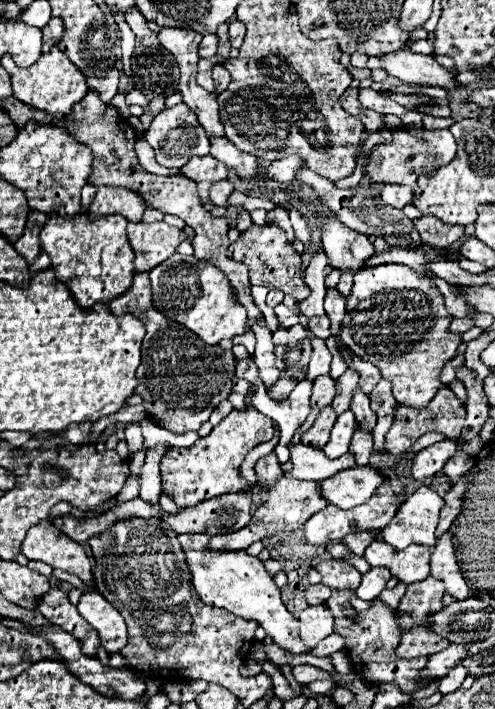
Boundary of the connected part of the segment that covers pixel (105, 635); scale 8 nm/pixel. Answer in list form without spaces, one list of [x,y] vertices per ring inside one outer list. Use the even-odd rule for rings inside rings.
[[[86,591],[78,603],[80,615],[98,631],[108,653],[120,653],[128,643],[126,623],[122,615],[98,591]]]

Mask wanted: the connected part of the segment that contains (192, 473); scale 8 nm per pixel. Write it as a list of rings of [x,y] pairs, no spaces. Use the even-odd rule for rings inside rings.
[[[248,403],[246,411],[232,411],[226,415],[220,425],[212,429],[208,437],[200,437],[192,447],[170,447],[162,457],[162,491],[174,503],[184,507],[194,507],[204,499],[212,499],[224,493],[238,493],[250,491],[250,485],[240,477],[240,463],[244,461],[246,453],[256,445],[270,441],[274,437],[274,427],[268,417],[258,413],[252,403]]]

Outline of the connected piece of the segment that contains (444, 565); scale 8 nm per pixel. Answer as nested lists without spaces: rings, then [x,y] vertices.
[[[444,533],[442,539],[436,543],[432,557],[430,557],[430,575],[434,579],[440,579],[446,587],[446,593],[450,593],[454,599],[464,601],[470,597],[470,589],[466,579],[462,577],[460,565],[454,557],[454,547],[452,547],[452,535]]]

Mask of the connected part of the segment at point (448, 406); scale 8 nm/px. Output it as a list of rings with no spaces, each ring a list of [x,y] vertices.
[[[442,385],[436,391],[434,399],[428,405],[424,405],[424,407],[404,407],[404,405],[396,405],[396,409],[394,409],[394,421],[392,423],[394,425],[396,423],[402,423],[402,429],[390,429],[386,433],[386,451],[392,453],[394,457],[402,459],[406,455],[406,451],[412,447],[412,443],[420,435],[424,435],[428,431],[438,431],[438,433],[444,433],[450,439],[456,439],[456,437],[460,437],[464,419],[466,419],[464,403],[446,385]]]

